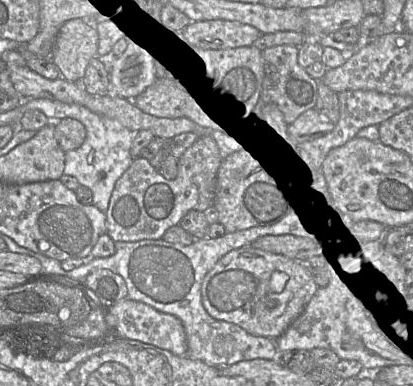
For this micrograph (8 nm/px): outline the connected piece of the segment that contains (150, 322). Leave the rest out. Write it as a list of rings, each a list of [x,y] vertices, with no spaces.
[[[125,298],[113,306],[105,308],[105,310],[108,326],[107,336],[151,344],[179,356],[187,354],[188,343],[186,332],[182,321],[178,317],[160,312],[145,303],[129,298]]]

